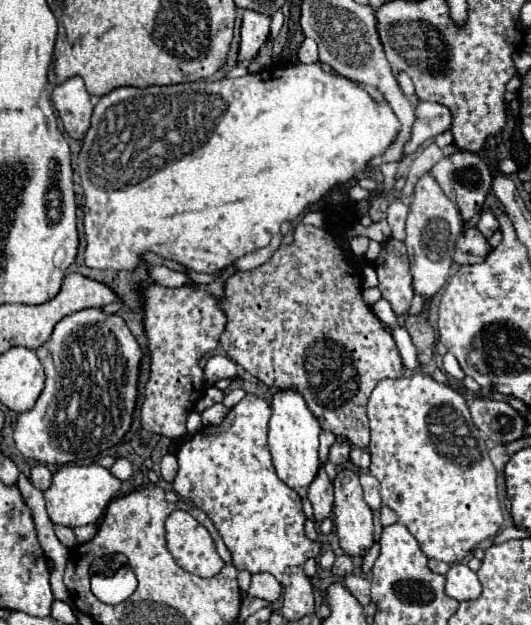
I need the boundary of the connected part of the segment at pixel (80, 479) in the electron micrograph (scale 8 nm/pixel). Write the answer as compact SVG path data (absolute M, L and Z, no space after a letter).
M94 462L85 467L79 467L77 464L63 465L53 475L53 485L43 495L47 501L47 513L55 525L79 527L87 523L97 523L97 519L103 515L105 507L119 489L121 489L121 481L109 469Z

